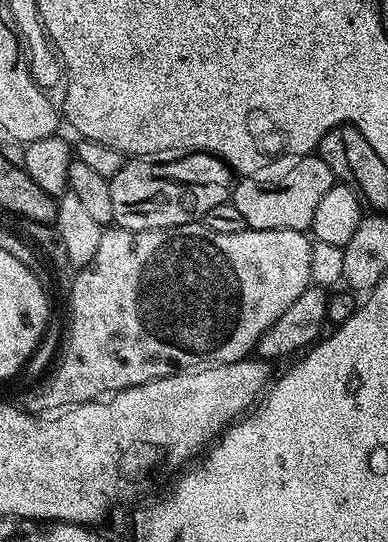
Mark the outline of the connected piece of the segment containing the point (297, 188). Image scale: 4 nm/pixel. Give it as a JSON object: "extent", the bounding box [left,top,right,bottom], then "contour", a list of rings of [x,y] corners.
{"extent":[230,156,334,230],"contour":[[[316,156],[277,157],[259,173],[241,176],[235,182],[230,200],[242,211],[249,229],[311,230],[318,202],[334,184],[331,167]]]}

